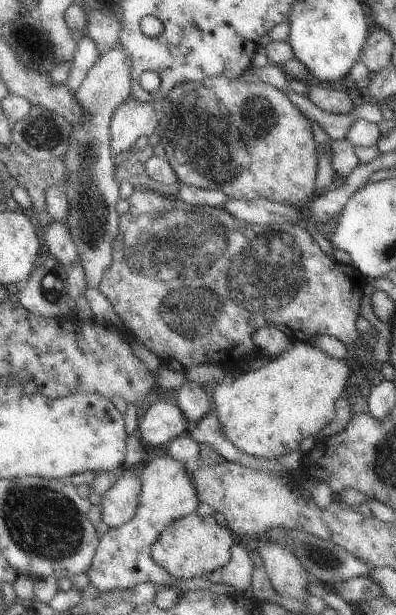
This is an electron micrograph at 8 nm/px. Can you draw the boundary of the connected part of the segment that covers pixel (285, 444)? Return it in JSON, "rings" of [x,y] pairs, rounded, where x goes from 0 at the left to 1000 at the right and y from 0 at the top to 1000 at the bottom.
{"rings":[[[740,554],[725,572],[644,603],[606,608],[604,613],[583,613],[581,605],[573,603],[553,628],[528,636],[535,668],[558,688],[566,711],[641,743],[705,745],[753,732],[758,722],[783,709],[803,709],[808,698],[818,698],[843,681],[848,652],[869,642],[889,610],[889,589],[828,577],[783,554]]]}

